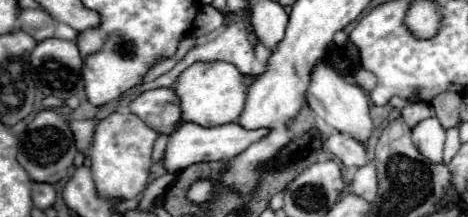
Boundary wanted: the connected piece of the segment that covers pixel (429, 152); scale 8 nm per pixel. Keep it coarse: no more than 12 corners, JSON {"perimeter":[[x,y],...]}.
{"perimeter":[[436,117],[412,129],[414,145],[442,161],[446,133]]}

